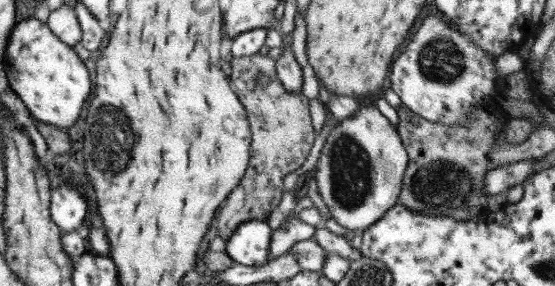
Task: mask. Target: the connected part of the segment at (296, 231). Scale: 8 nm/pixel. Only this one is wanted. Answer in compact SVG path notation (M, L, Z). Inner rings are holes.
M297 206L287 214L285 222L279 226L279 229L271 231L269 241L269 253L267 253L267 261L273 260L275 256L285 254L289 248L297 241L312 238L315 232L313 226L303 223L297 218L297 212L301 207Z

